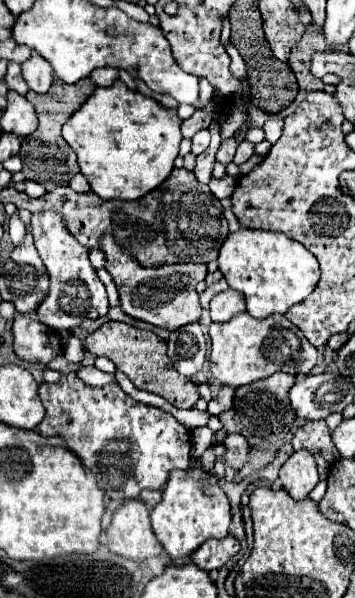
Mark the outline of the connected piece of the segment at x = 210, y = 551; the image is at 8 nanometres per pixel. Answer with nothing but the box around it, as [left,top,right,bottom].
[191,536,239,572]

